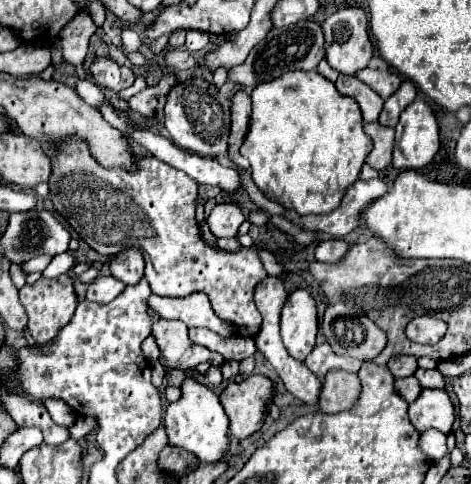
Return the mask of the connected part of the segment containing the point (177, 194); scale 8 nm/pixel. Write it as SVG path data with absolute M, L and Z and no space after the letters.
M79 138L67 140L61 150L47 150L47 156L53 164L53 174L49 178L49 200L93 250L103 256L113 256L129 246L135 246L145 256L145 274L151 292L155 292L157 296L189 296L191 292L201 290L209 296L215 314L225 322L233 324L239 336L255 336L259 332L261 318L253 302L253 286L259 284L267 276L267 272L255 252L255 246L241 248L239 252L225 252L215 250L201 240L199 226L195 222L195 200L199 192L193 178L153 156L139 158L139 170L135 174L115 168L103 168L93 160L87 144Z

